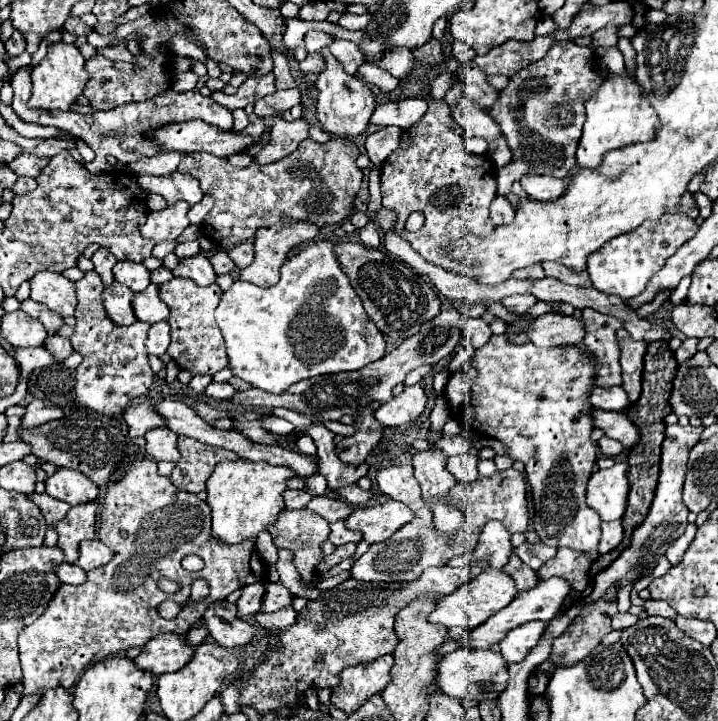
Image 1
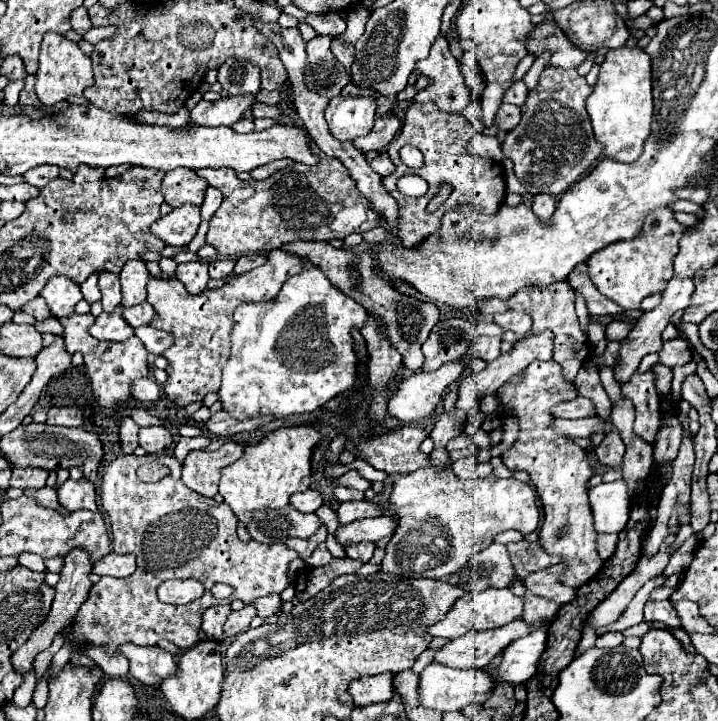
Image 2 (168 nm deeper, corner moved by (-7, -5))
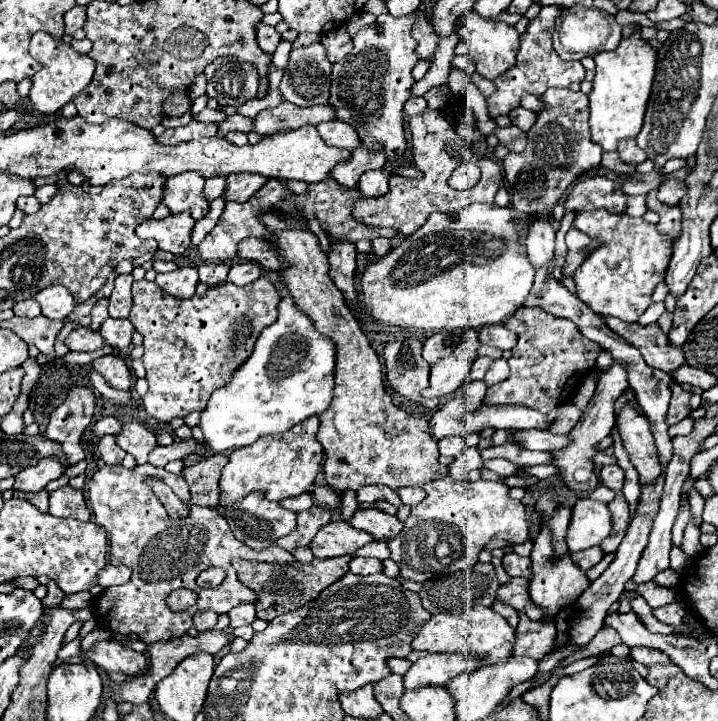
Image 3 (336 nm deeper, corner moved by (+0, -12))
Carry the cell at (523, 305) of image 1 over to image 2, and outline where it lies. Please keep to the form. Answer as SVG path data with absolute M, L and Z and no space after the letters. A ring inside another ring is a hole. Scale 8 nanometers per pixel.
M514 309L496 315L496 317L494 317L494 323L498 323L502 329L514 331L518 337L522 337L524 333L528 333L530 327L532 327L532 319L528 317L528 313L524 313L524 311L514 311Z

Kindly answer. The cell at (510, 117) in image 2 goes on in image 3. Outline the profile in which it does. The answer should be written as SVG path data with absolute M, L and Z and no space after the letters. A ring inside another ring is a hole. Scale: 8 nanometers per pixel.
M507 126L507 128L497 128L495 130L495 136L499 138L499 142L513 150L513 152L523 152L525 150L525 140L527 140L527 134L523 130L519 130L517 126Z

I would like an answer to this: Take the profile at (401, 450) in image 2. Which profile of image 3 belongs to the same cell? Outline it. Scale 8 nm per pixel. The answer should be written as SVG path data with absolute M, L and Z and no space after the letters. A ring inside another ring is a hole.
M261 212L261 224L265 224L265 228L269 228L269 232L273 232L273 236L275 236L275 240L271 240L271 244L283 264L283 268L279 270L279 278L281 278L285 290L293 296L297 308L301 308L301 312L305 312L313 320L313 326L317 328L317 332L321 332L321 336L329 336L329 340L333 340L333 344L335 344L333 400L331 400L329 408L319 416L321 424L319 424L319 432L317 432L317 440L325 448L323 470L325 470L327 484L331 488L335 488L335 492L345 492L345 490L357 492L361 486L371 486L371 484L383 484L383 486L389 486L391 490L399 490L403 486L423 486L429 480L445 478L447 466L439 464L439 460L437 460L439 450L437 450L437 442L431 436L427 420L407 414L405 410L397 408L391 402L391 398L385 390L385 384L383 384L377 352L371 348L367 336L361 332L359 322L345 306L343 292L329 278L329 264L327 264L325 252L321 250L319 238L309 228L301 228L301 224L289 222L291 218L301 220L301 216L297 216L297 212L293 212L293 216L281 216L281 212L271 212L271 214Z

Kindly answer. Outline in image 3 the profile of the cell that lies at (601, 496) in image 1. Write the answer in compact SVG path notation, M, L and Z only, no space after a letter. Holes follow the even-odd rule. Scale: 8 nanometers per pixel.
M581 498L573 506L565 542L571 552L601 544L611 532L611 512L603 502Z

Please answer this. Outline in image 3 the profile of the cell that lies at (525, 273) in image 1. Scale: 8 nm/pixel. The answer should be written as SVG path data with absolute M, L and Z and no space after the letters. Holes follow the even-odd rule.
M519 308L507 318L505 326L519 338L509 358L511 376L487 388L483 404L523 404L547 414L555 406L569 402L577 382L593 370L601 352L601 346L587 340L571 320L555 318L541 308Z

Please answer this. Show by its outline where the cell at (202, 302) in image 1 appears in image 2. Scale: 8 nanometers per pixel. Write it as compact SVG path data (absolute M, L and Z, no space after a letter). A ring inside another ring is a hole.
M272 249L262 267L230 279L220 289L206 289L200 295L190 295L178 279L152 277L148 281L148 303L154 305L156 317L150 325L174 335L174 345L162 353L168 359L168 379L164 383L164 393L180 407L186 407L188 403L202 401L208 393L218 391L222 369L230 357L232 311L244 301L274 299L286 279L302 271L302 265L302 257L284 253L284 249Z

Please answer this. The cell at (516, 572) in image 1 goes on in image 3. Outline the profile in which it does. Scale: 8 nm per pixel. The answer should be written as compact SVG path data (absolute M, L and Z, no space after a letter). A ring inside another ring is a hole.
M519 612L519 626L515 634L517 642L513 654L541 660L545 654L553 650L553 640L557 636L557 630L553 622L543 622L543 620L533 622L525 616L525 612Z

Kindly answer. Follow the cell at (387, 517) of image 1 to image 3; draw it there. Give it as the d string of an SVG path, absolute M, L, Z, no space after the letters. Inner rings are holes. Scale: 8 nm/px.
M333 520L331 524L327 524L317 532L309 548L315 558L333 558L355 554L361 546L369 544L371 540L373 538L367 532L353 528L343 520Z

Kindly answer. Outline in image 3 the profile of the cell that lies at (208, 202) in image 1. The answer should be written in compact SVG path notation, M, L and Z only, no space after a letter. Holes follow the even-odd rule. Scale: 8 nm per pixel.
M217 176L217 178L209 178L205 182L205 196L209 202L213 202L215 198L219 198L223 194L225 188L225 176Z

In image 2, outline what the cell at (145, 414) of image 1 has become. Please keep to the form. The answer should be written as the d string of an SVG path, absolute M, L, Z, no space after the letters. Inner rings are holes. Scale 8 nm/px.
M124 417L120 423L120 441L122 441L122 451L132 453L138 447L138 425L132 423L130 417Z

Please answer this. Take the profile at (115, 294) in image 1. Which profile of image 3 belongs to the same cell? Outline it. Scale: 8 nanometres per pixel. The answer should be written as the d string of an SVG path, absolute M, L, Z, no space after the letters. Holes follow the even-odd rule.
M75 328L67 338L65 346L69 352L91 352L105 346L105 340L101 340L99 332L91 332L91 328Z

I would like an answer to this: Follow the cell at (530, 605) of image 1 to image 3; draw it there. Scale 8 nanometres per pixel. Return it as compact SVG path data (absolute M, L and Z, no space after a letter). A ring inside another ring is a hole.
M427 654L419 658L409 672L403 676L405 690L415 690L423 686L445 686L451 678L477 670L481 658L469 658L461 654Z

